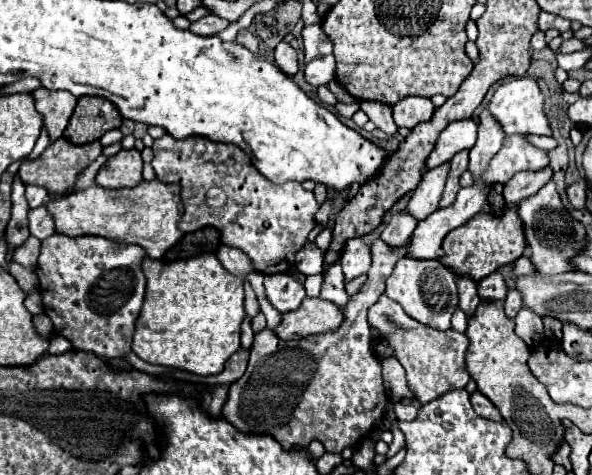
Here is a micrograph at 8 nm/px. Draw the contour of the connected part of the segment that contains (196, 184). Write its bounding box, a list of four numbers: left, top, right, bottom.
[153,135,319,275]

